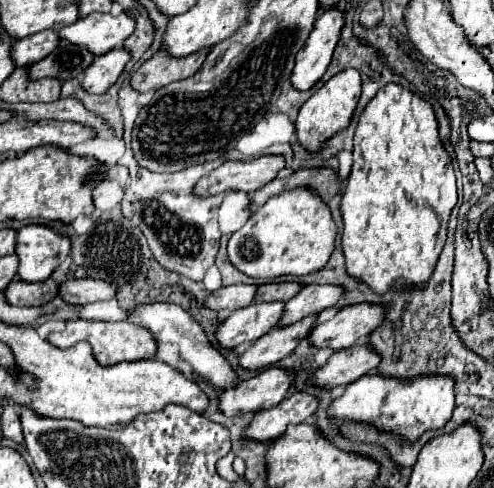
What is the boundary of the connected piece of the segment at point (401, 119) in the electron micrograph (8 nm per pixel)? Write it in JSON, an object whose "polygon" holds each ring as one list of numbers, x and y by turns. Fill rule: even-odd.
{"polygon":[[385,85,359,117,353,147,353,169,341,199,341,247,347,275,369,285,369,289,379,295,387,293,389,289,423,289,431,279,437,259,443,251,447,223,455,203,455,173,451,157,441,145,433,107,401,85]]}

